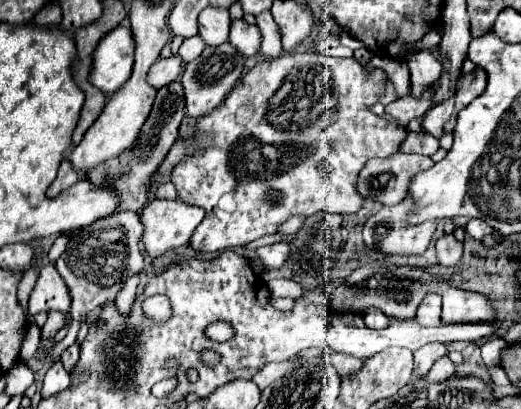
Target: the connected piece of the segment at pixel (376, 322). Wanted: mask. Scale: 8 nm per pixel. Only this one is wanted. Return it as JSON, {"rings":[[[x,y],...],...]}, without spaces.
{"rings":[[[369,308],[363,314],[363,318],[365,318],[367,328],[387,328],[389,326],[389,318],[383,312],[379,312],[377,308]]]}

